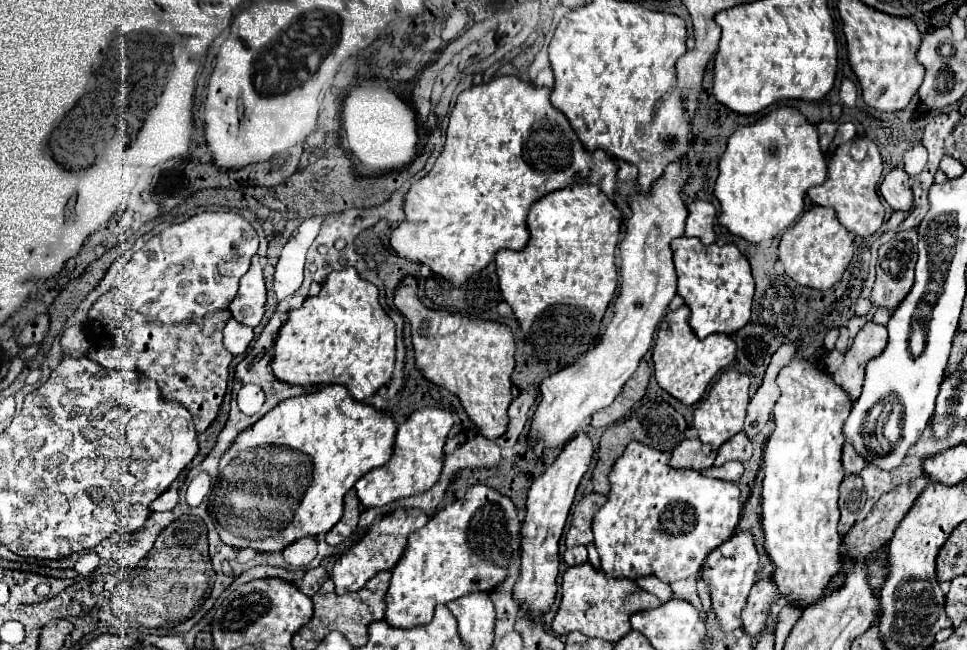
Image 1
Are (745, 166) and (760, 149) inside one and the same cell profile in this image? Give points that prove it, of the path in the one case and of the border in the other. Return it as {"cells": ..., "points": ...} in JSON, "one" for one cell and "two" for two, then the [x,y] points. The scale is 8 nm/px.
{"cells":"one","points":[[747,167]]}

